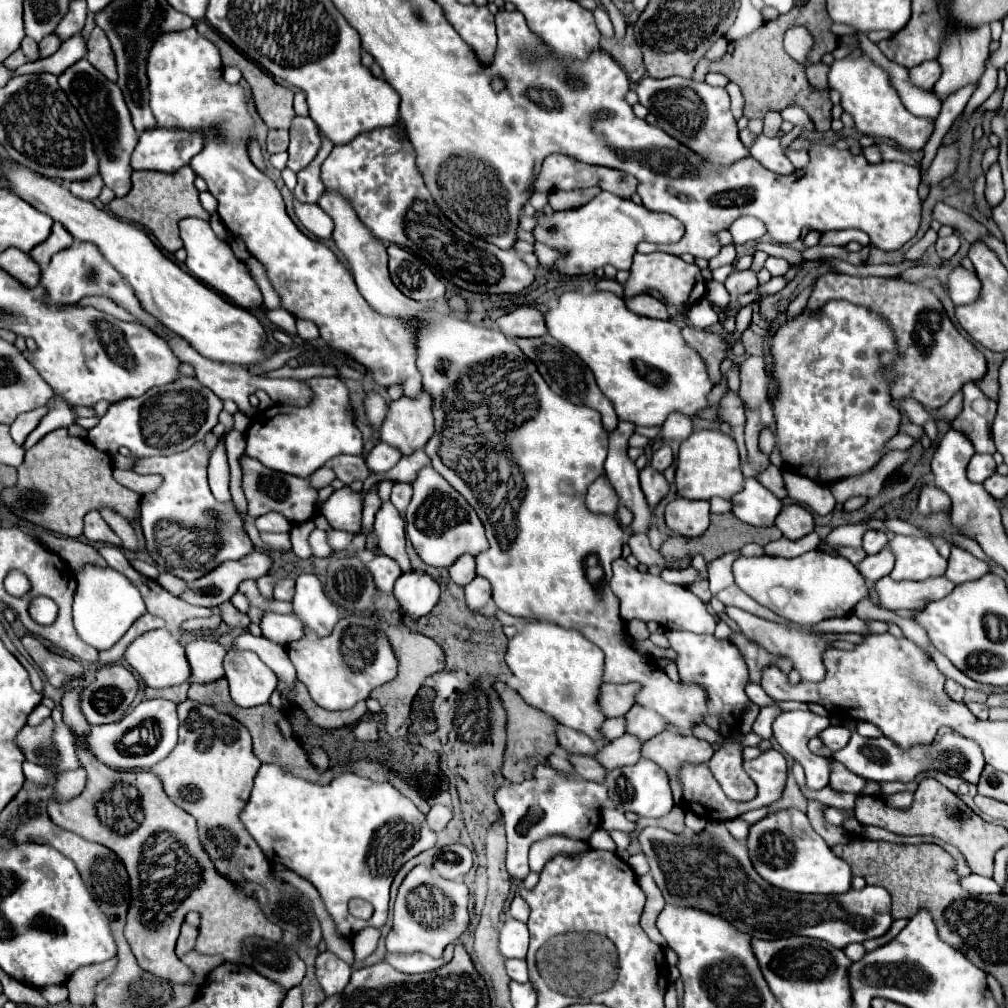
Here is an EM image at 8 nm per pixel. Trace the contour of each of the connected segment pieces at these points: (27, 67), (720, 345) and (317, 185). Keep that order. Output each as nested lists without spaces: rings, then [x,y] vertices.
[[[75,34],[69,40],[65,40],[61,44],[61,48],[53,56],[41,58],[37,62],[27,62],[27,64],[19,66],[15,70],[15,76],[17,74],[39,74],[39,72],[49,72],[49,74],[59,76],[69,66],[73,66],[75,62],[85,58],[85,54],[87,54],[87,42],[85,42],[85,38],[81,34]]]
[[[693,326],[683,328],[683,338],[703,358],[711,382],[719,384],[723,380],[723,374],[721,374],[719,366],[721,366],[721,362],[725,358],[725,350],[727,350],[723,338],[719,334],[697,330]]]
[[[321,136],[321,140],[323,140],[323,144],[321,144],[321,150],[319,150],[317,158],[309,164],[309,168],[305,168],[305,170],[301,170],[301,172],[297,174],[297,186],[295,186],[293,194],[295,194],[295,198],[301,200],[301,202],[315,204],[315,202],[321,198],[323,190],[325,190],[319,174],[321,174],[321,164],[323,164],[323,160],[325,160],[325,158],[329,156],[329,152],[333,150],[333,144],[331,144],[325,136]]]

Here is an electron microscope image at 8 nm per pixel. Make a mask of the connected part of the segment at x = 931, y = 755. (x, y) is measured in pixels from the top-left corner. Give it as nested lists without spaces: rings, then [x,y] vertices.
[[[847,724],[853,730],[853,736],[849,744],[835,752],[833,758],[841,764],[847,766],[847,770],[863,770],[863,778],[867,780],[877,780],[877,782],[911,782],[917,778],[917,774],[927,772],[927,770],[941,770],[949,776],[963,778],[971,784],[979,782],[979,776],[985,768],[985,760],[981,754],[981,748],[977,742],[971,738],[965,738],[955,732],[947,732],[941,736],[941,740],[931,742],[931,744],[917,744],[911,746],[909,750],[901,750],[895,742],[889,742],[889,738],[863,738],[857,734],[855,724]]]

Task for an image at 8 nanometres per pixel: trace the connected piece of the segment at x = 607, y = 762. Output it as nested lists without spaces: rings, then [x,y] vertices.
[[[623,734],[621,738],[613,740],[609,746],[597,752],[597,760],[607,768],[613,770],[617,766],[635,764],[641,758],[641,740],[633,738],[633,734]]]

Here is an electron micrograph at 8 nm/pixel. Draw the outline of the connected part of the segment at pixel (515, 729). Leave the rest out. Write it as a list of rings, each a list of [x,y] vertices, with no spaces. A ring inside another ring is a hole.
[[[497,682],[495,690],[499,692],[503,706],[507,710],[507,750],[505,750],[505,764],[503,764],[503,776],[511,782],[523,782],[533,778],[533,770],[537,764],[549,766],[547,758],[557,750],[559,742],[555,736],[555,726],[559,724],[549,714],[525,704],[521,694],[511,690],[507,684]]]

